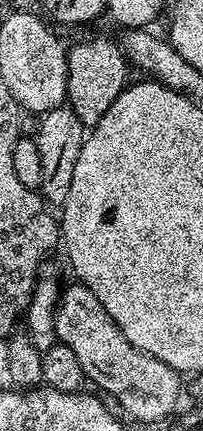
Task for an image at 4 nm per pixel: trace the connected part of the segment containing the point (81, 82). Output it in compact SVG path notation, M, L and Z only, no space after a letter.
M89 36L77 45L68 49L67 58L67 106L79 118L79 122L92 126L111 110L111 102L119 98L119 94L127 86L130 79L130 65L127 63L120 43L116 39L108 40L105 36Z

